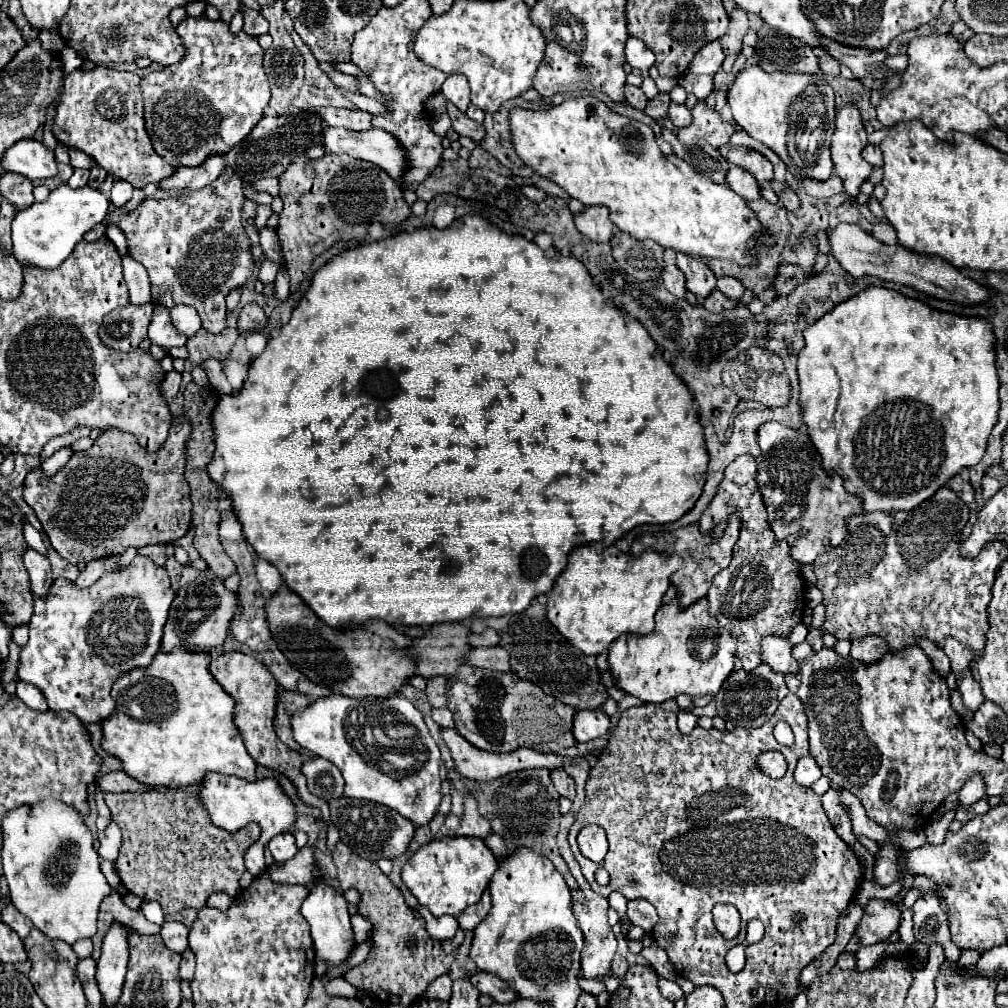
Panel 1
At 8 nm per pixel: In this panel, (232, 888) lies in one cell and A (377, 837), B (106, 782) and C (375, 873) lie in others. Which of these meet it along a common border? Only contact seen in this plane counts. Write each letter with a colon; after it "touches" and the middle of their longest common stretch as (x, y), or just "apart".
A: apart
B: touches (128, 792)
C: apart

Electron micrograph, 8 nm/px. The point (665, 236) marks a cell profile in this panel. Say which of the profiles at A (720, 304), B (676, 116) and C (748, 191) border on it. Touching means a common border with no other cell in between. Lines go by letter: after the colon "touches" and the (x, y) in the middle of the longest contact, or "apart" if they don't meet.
A: apart
B: apart
C: touches (736, 193)

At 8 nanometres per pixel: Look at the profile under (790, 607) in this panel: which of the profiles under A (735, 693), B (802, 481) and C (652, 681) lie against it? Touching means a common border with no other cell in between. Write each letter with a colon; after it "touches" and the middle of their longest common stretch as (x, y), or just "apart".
A: touches (752, 669)
B: touches (765, 506)
C: touches (712, 613)

